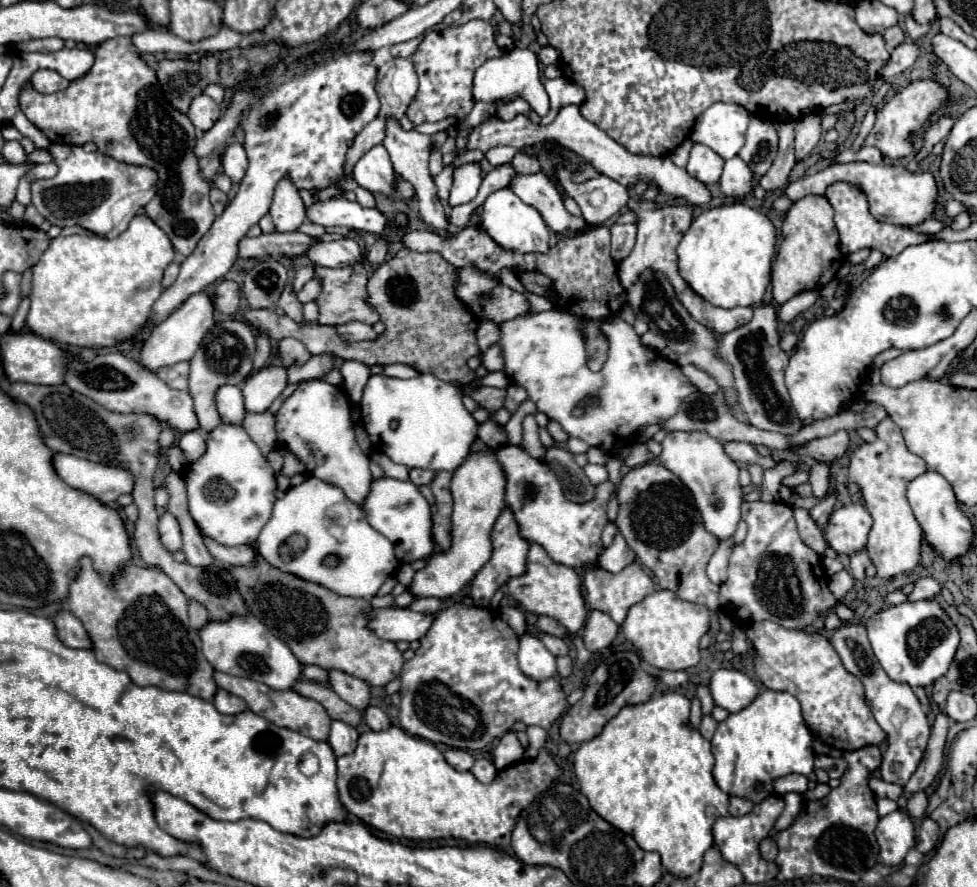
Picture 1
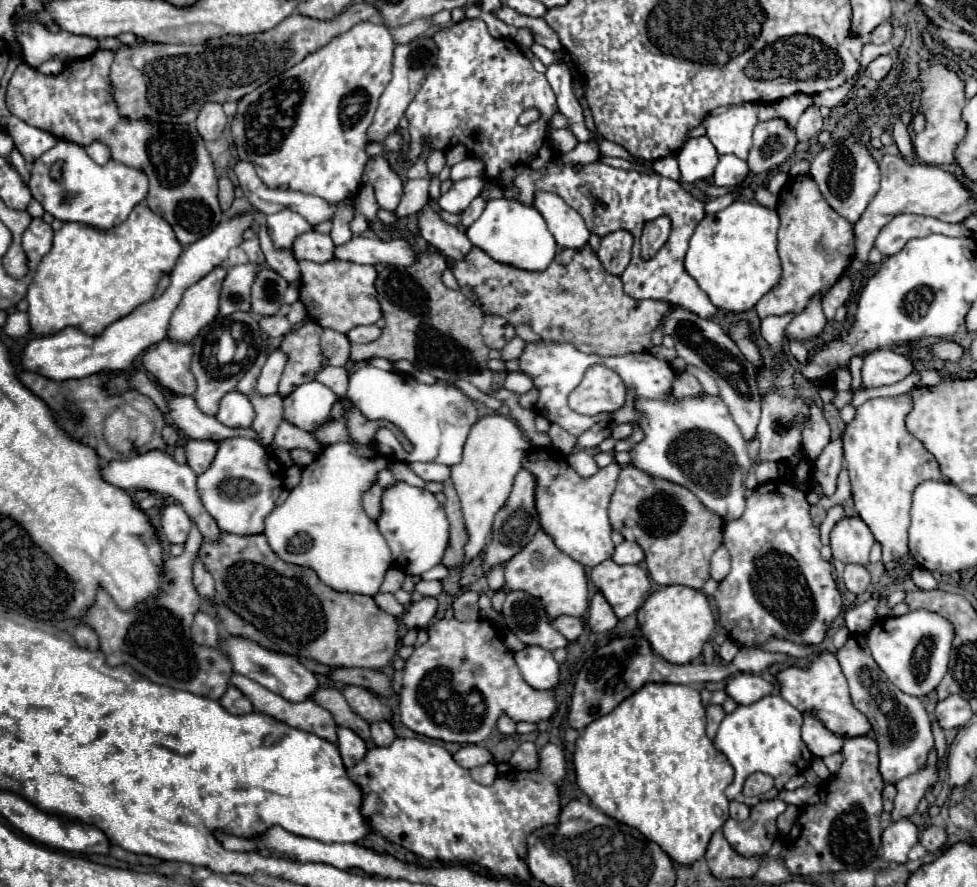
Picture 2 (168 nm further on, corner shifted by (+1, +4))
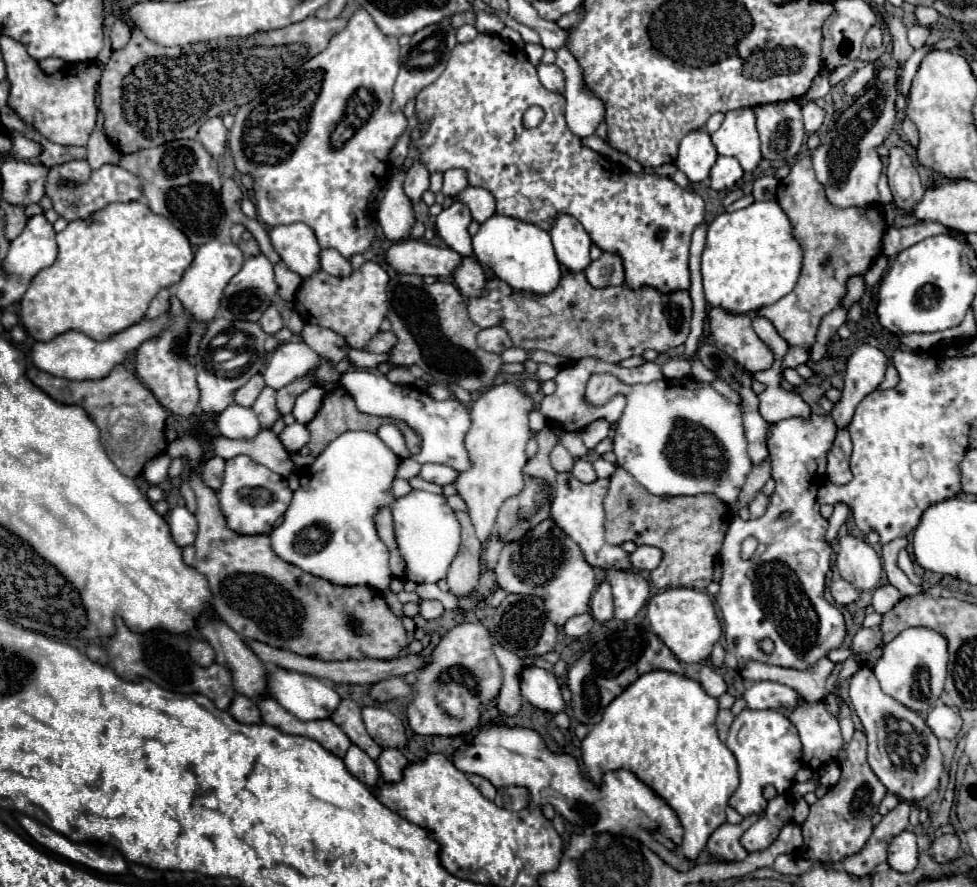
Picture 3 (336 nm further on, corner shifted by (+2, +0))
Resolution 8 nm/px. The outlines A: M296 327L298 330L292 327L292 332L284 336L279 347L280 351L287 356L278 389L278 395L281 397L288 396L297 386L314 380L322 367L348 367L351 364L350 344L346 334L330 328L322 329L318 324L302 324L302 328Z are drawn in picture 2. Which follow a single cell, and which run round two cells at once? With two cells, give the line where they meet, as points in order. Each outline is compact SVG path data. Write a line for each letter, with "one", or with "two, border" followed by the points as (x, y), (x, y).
A: two, border (323, 329), (318, 340), (323, 357), (321, 364), (323, 366)

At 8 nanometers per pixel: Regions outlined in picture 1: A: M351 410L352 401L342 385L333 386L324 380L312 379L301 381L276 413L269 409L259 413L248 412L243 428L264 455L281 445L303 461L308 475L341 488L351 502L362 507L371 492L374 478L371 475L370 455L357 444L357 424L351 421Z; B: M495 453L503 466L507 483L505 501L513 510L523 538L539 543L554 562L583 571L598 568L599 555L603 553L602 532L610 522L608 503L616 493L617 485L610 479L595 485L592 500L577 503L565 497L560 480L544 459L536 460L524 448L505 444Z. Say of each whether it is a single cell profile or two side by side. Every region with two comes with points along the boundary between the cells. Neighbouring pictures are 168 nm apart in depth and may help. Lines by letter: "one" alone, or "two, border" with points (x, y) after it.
A: two, border (276, 413), (275, 430), (278, 444)
B: one

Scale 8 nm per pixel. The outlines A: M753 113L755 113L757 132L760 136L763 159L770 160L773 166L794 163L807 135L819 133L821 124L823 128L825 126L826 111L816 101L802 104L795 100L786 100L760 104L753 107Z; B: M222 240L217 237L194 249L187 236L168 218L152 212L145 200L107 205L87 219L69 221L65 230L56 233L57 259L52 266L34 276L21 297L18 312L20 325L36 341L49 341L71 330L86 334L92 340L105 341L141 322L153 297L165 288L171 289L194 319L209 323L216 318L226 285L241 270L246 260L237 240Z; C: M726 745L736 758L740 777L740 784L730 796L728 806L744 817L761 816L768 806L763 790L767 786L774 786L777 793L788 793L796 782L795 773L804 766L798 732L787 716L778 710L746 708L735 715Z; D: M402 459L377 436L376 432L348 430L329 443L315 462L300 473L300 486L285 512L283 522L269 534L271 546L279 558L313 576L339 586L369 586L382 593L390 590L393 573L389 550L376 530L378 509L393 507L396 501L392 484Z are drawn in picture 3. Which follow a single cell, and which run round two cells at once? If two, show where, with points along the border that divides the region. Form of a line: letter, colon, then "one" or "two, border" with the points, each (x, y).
A: two, border (803, 104), (801, 106), (801, 114), (804, 131), (807, 134)
B: two, border (195, 249), (192, 260), (182, 272), (180, 278), (170, 288)
C: one
D: one

